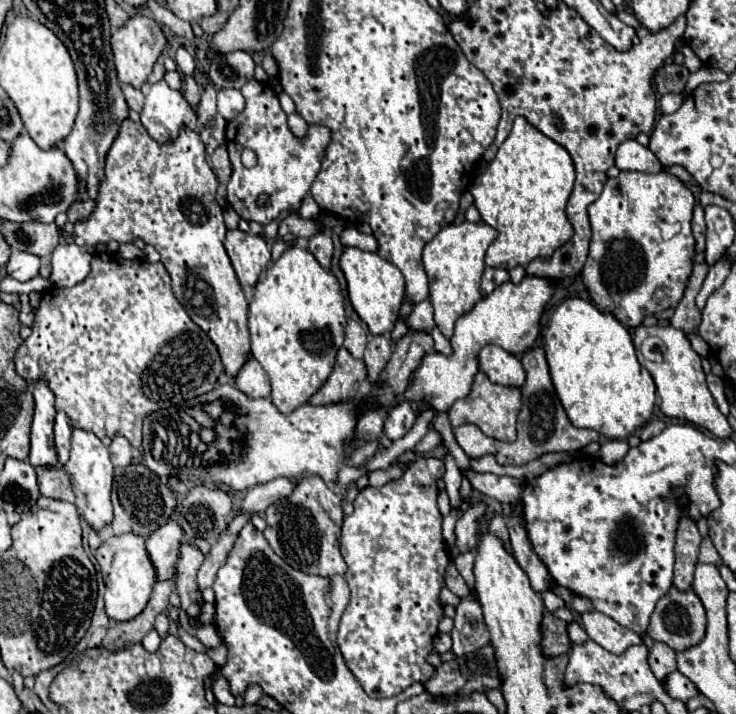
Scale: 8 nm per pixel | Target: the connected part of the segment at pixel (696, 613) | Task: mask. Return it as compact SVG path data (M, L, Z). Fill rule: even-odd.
M671 587L669 593L657 601L657 607L651 615L647 635L653 641L661 641L661 643L669 645L673 651L685 651L693 645L697 645L705 637L705 625L707 625L705 609L703 609L701 599L693 593L693 589L677 591L675 587Z

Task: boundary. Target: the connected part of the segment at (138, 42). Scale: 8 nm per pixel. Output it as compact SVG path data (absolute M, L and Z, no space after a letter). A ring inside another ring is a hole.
M145 15L131 17L123 27L115 29L111 35L111 49L113 49L113 61L117 67L119 81L133 85L135 89L141 89L141 85L147 81L147 77L153 71L153 65L165 45L167 45L165 33L151 17L145 17Z

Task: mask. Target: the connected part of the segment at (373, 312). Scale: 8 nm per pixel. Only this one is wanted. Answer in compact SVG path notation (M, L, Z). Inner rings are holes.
M345 247L339 259L339 265L345 273L349 301L357 311L357 315L367 323L373 335L389 333L399 317L399 309L405 299L405 279L401 271L393 263L379 257L377 253L361 251L357 247Z

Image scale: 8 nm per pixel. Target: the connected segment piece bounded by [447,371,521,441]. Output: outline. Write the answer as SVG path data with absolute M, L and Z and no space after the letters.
M485 373L475 375L475 383L471 393L465 399L459 399L449 409L449 421L453 427L459 427L463 423L475 423L487 437L493 437L497 441L513 441L515 439L515 421L517 413L521 409L521 391L517 387L503 387L489 381Z

